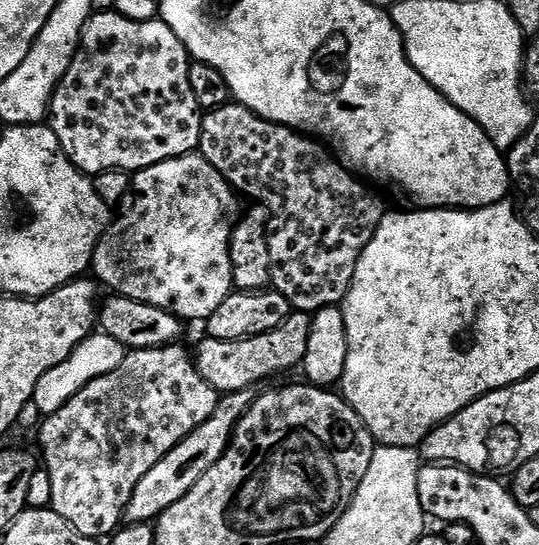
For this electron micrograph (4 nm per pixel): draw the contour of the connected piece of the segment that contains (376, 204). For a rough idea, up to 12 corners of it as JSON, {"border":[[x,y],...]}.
{"border":[[236,101],[199,154],[269,203],[272,290],[344,304],[380,201],[320,142]]}

